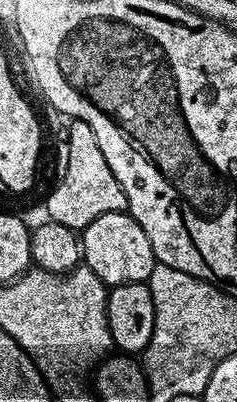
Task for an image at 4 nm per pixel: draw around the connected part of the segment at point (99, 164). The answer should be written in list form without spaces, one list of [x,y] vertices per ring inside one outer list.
[[[69,120],[69,149],[65,152],[65,173],[61,181],[53,188],[53,193],[45,200],[48,219],[59,222],[74,230],[84,230],[95,218],[112,212],[124,212],[129,203],[115,178],[111,174],[111,166],[107,166],[107,158],[103,158],[103,150],[99,150],[99,142],[87,122]]]

